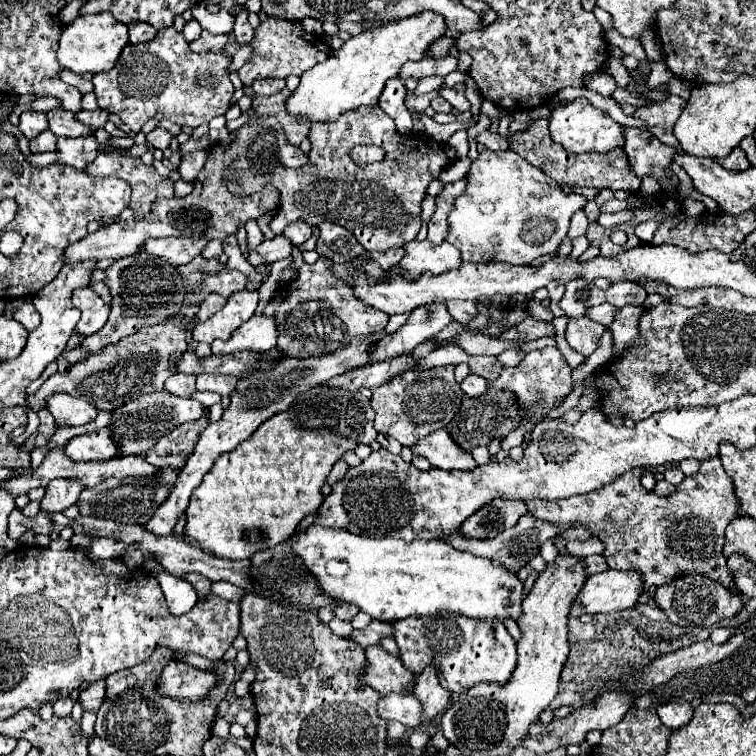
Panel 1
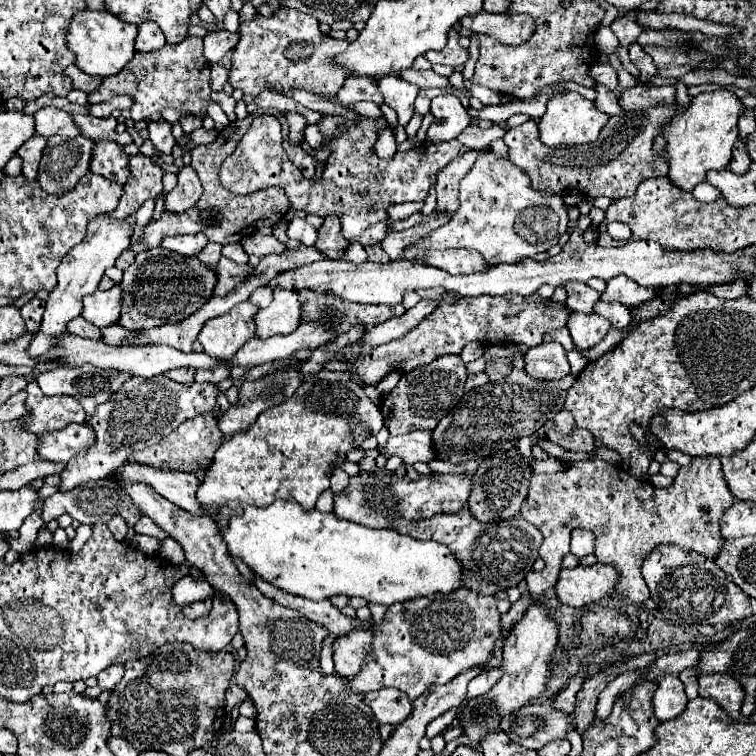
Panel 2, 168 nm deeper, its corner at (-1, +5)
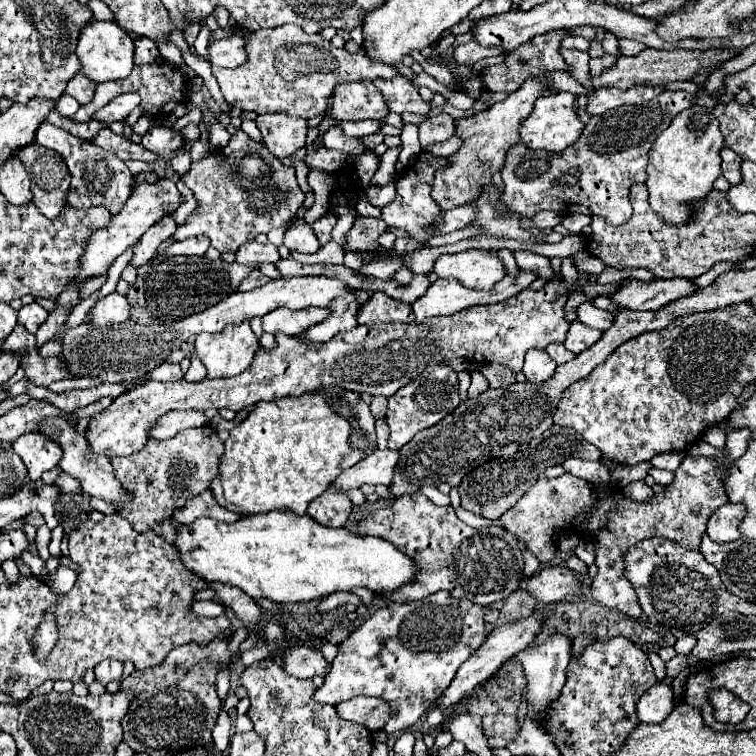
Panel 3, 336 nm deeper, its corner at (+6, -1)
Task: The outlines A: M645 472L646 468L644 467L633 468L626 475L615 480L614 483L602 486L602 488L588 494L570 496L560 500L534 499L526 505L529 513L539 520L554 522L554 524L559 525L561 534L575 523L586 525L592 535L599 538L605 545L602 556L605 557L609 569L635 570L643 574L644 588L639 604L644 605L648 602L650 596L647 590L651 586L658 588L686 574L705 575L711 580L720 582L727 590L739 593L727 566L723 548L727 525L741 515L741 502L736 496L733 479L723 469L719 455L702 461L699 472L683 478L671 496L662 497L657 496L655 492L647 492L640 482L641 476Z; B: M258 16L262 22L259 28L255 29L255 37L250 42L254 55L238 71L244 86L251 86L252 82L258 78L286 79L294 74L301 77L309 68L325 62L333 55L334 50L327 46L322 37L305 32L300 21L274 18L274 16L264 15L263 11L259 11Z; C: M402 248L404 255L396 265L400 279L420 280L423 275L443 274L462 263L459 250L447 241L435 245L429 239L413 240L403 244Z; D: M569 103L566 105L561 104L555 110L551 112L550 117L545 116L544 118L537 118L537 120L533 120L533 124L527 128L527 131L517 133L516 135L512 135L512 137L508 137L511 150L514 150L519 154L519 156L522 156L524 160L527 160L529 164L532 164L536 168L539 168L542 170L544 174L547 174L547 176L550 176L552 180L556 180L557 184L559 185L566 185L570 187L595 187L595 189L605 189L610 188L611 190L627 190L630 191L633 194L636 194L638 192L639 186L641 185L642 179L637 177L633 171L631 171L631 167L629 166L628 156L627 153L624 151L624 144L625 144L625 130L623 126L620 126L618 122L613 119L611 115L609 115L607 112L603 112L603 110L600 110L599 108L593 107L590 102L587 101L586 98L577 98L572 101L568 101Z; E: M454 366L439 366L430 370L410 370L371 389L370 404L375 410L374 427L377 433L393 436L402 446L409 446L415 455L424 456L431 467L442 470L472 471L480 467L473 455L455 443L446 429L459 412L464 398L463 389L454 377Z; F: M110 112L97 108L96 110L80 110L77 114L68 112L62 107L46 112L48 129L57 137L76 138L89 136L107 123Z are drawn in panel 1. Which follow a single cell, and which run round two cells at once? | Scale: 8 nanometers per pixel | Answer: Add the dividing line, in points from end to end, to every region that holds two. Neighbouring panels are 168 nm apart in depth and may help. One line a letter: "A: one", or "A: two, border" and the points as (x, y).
A: one
B: one
C: one
D: two, border (549, 117), (549, 136), (571, 152), (603, 153), (615, 147), (623, 148)
E: two, border (445, 428), (441, 427), (429, 435), (419, 438), (409, 446)
F: two, border (75, 114), (74, 117), (92, 132)

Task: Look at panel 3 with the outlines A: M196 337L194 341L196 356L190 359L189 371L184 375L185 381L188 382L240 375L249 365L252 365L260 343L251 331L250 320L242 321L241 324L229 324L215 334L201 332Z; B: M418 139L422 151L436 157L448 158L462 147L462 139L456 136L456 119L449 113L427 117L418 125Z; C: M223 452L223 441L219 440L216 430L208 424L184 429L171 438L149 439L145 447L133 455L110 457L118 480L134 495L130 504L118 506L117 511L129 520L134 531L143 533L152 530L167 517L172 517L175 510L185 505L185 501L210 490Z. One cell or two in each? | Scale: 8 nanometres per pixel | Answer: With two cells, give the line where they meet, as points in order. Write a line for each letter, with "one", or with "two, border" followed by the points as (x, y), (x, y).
A: two, border (195, 356), (206, 368), (207, 378)
B: two, border (455, 136), (449, 136), (440, 142), (426, 145), (422, 148)
C: one

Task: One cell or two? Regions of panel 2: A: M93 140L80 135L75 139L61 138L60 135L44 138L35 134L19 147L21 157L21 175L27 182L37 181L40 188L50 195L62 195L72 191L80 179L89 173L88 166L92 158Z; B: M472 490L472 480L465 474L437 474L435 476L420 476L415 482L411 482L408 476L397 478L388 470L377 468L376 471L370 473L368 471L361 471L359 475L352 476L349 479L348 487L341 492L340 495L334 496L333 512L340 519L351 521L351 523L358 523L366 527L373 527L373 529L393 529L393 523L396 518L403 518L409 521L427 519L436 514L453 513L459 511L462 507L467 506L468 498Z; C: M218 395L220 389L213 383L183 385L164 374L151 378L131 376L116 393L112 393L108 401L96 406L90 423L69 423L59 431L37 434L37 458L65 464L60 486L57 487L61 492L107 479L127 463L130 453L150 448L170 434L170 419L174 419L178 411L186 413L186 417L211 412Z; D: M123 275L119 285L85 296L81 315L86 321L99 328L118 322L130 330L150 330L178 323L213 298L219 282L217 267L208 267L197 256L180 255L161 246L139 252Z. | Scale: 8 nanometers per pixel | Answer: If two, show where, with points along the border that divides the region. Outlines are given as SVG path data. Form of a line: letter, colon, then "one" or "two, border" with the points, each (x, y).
A: two, border (47, 138), (38, 163), (37, 179)
B: one
C: two, border (86, 424), (92, 429), (92, 444), (80, 450), (65, 464)
D: two, border (119, 285), (122, 298), (117, 321)

